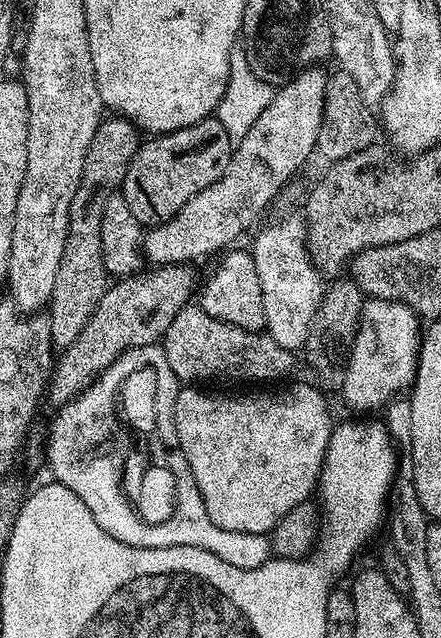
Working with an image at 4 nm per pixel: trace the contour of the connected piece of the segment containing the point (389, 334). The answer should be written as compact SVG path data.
M366 300L365 306L361 308L357 331L351 338L347 356L343 361L345 378L339 393L340 396L345 396L345 401L351 408L379 408L378 410L380 410L382 407L388 406L389 402L398 395L404 394L412 386L413 380L417 378L417 360L421 354L421 338L423 336L423 325L420 325L417 320L419 320L419 314L416 310L403 304L401 301Z

